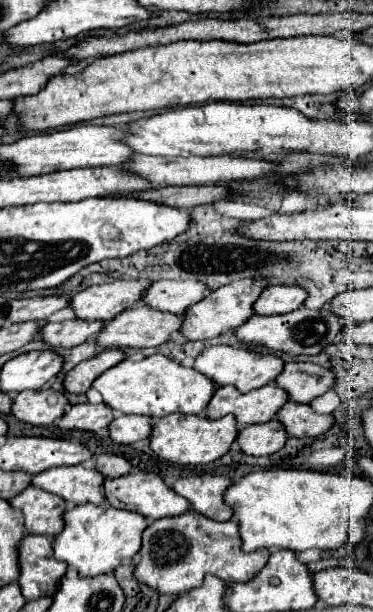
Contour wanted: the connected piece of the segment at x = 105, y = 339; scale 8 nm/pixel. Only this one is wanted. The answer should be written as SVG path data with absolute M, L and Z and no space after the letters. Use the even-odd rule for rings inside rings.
M137 306L127 308L113 320L109 320L103 330L95 336L101 348L145 348L159 346L169 340L173 332L181 326L179 314L153 312L151 308Z

